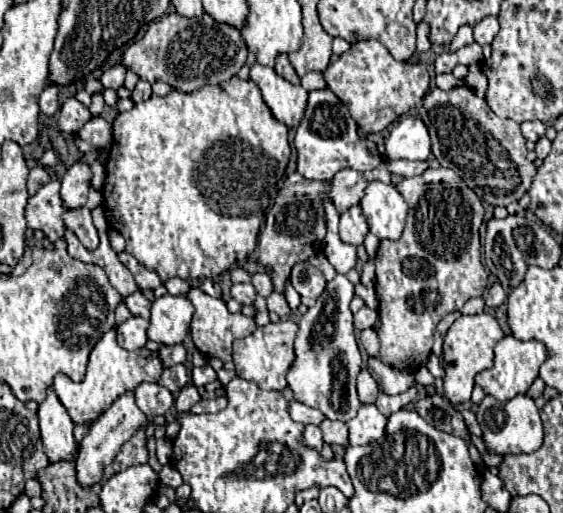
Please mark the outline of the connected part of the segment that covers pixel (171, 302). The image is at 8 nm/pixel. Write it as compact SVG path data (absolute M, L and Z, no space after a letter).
M164 294L162 298L156 298L152 304L148 338L166 346L180 344L188 334L192 312L192 302L184 294Z

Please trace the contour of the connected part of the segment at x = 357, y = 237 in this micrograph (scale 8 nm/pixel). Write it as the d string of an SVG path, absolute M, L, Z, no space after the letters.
M356 204L340 214L340 238L348 244L362 244L368 234L368 222L362 216L362 208Z

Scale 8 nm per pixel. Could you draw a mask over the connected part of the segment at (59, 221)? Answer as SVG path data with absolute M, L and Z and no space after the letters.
M52 180L44 184L36 196L28 198L28 206L26 206L28 228L32 228L34 232L36 230L44 232L50 242L58 240L66 232L64 218L62 218L66 210L68 208L60 198L60 182Z

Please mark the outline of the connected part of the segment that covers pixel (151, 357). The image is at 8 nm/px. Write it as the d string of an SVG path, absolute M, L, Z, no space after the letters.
M114 326L92 348L84 380L74 382L66 374L58 374L54 378L54 392L60 398L60 402L66 406L70 418L76 424L90 422L96 416L100 416L100 412L108 410L112 406L112 402L122 392L134 390L142 382L158 382L162 370L164 370L164 364L162 364L162 358L158 356L158 352L152 352L152 350L134 350L134 352L130 352L130 350L124 350L122 346L118 346L116 326Z

